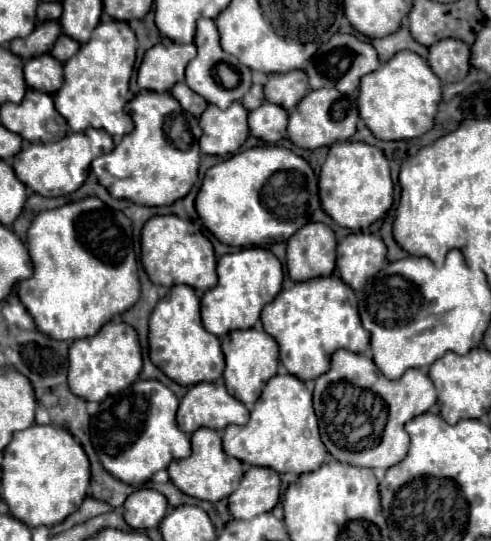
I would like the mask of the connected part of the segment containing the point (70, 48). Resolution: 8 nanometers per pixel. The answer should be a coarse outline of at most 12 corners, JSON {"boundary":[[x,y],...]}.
{"boundary":[[66,34],[56,40],[52,56],[66,62],[80,44]]}

